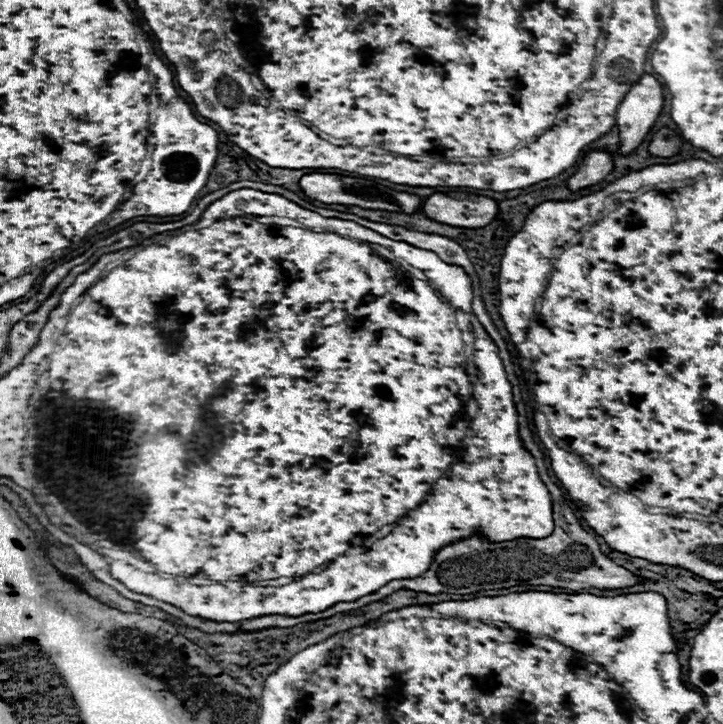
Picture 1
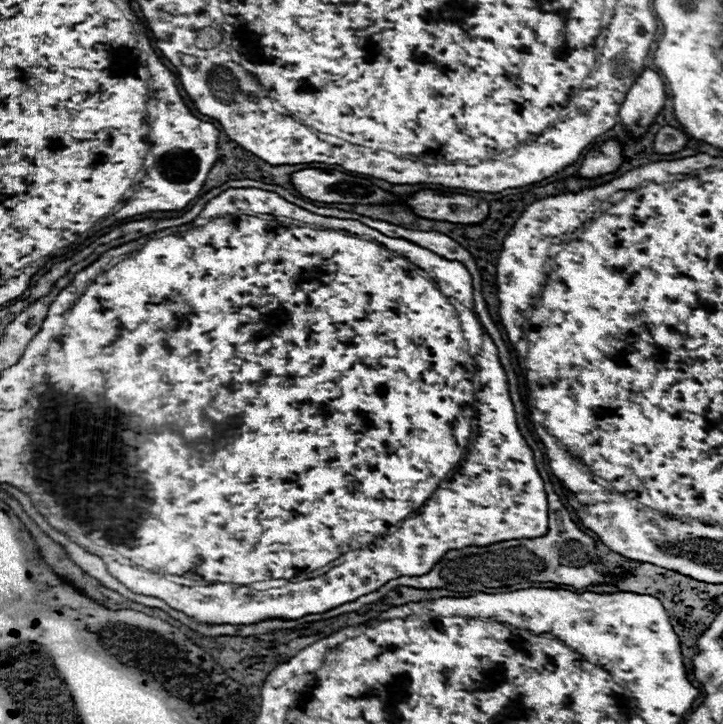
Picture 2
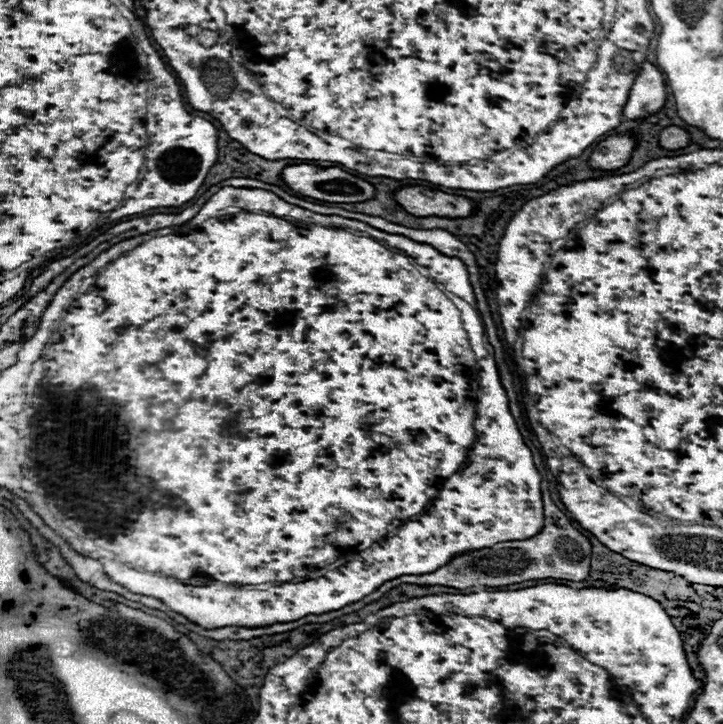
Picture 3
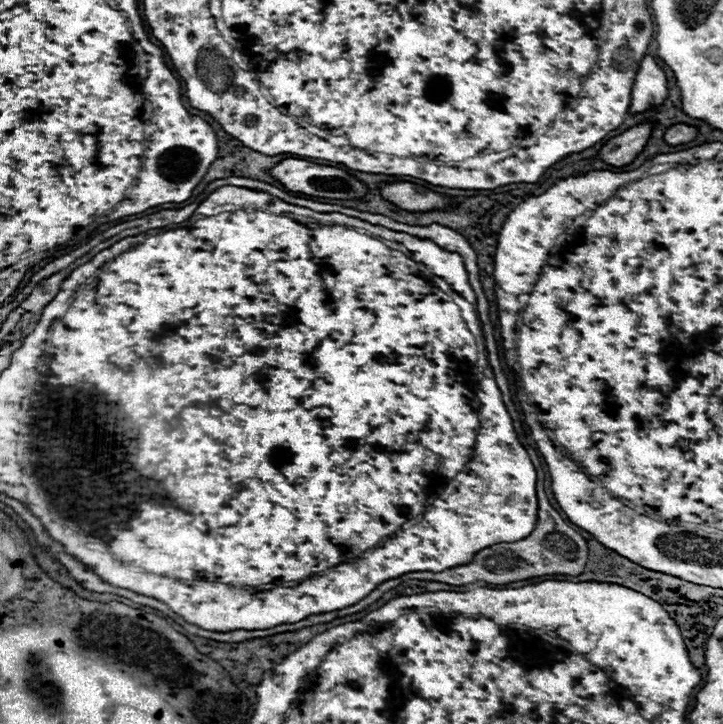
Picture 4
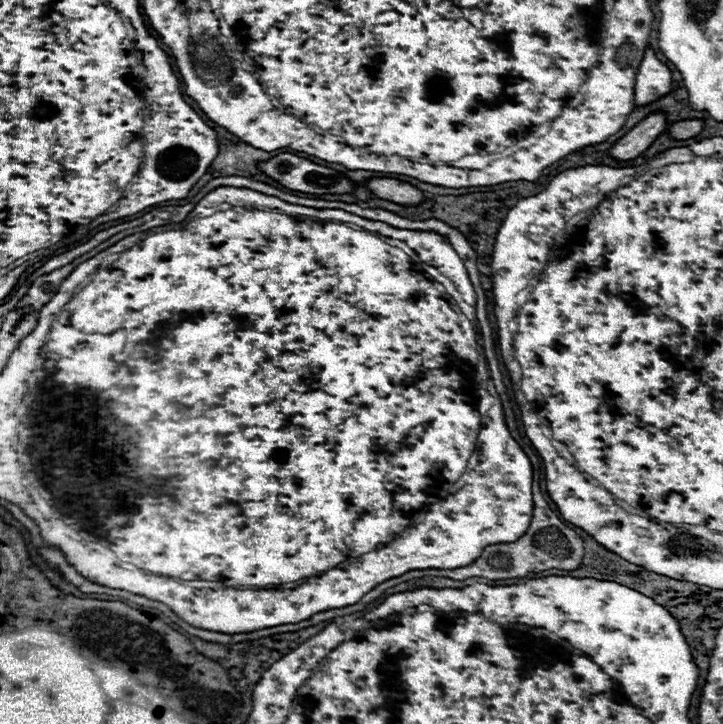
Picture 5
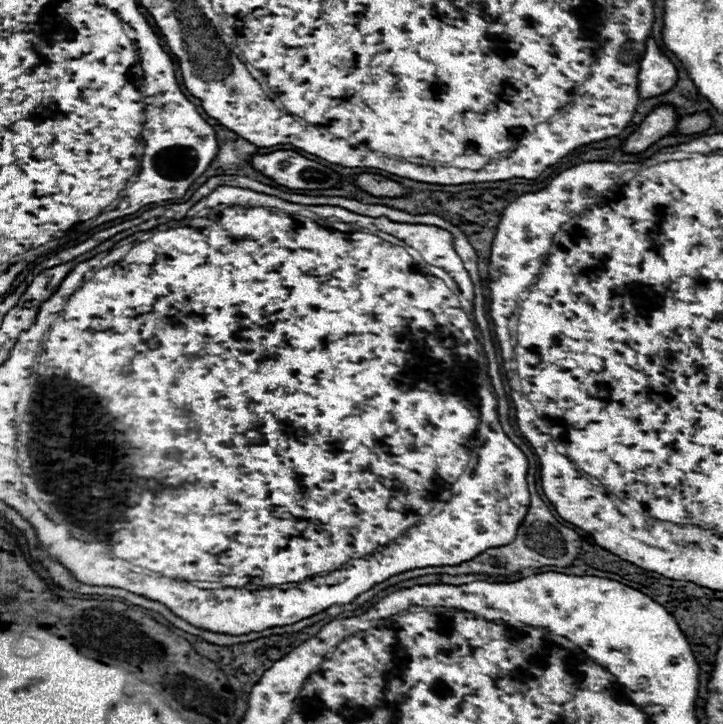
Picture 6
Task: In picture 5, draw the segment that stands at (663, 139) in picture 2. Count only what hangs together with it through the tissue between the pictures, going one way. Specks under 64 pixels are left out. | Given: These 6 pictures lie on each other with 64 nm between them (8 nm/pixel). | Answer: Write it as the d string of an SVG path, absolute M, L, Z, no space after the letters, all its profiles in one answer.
M680 120L668 128L668 134L674 140L688 140L700 134L702 130L704 130L704 120Z

